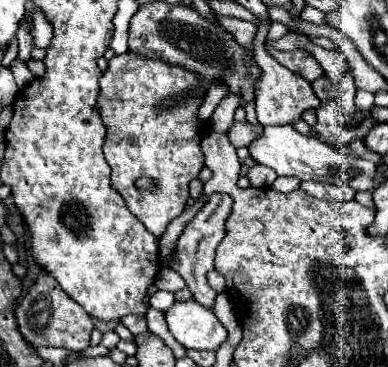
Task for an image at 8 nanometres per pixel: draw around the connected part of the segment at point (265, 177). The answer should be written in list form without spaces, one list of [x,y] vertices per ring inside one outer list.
[[[255,165],[249,169],[247,177],[253,187],[269,187],[275,181],[275,171],[271,171],[269,167],[263,167],[263,165]]]

